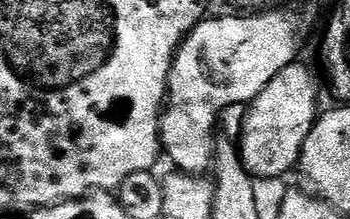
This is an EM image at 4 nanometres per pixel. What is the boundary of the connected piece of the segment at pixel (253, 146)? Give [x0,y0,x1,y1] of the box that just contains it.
[239,61,319,179]

